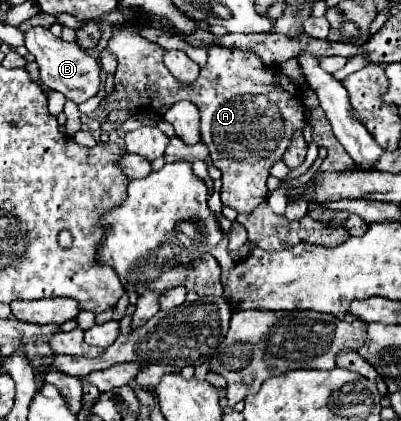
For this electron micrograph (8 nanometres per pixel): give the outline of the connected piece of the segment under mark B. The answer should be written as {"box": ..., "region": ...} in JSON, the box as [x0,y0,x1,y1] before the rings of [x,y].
{"box":[25,26,99,104],"region":[[[35,26],[25,32],[25,48],[35,56],[41,80],[47,88],[61,92],[69,100],[77,100],[77,104],[93,98],[99,92],[99,60],[79,48],[79,44],[53,36],[45,26]]]}

